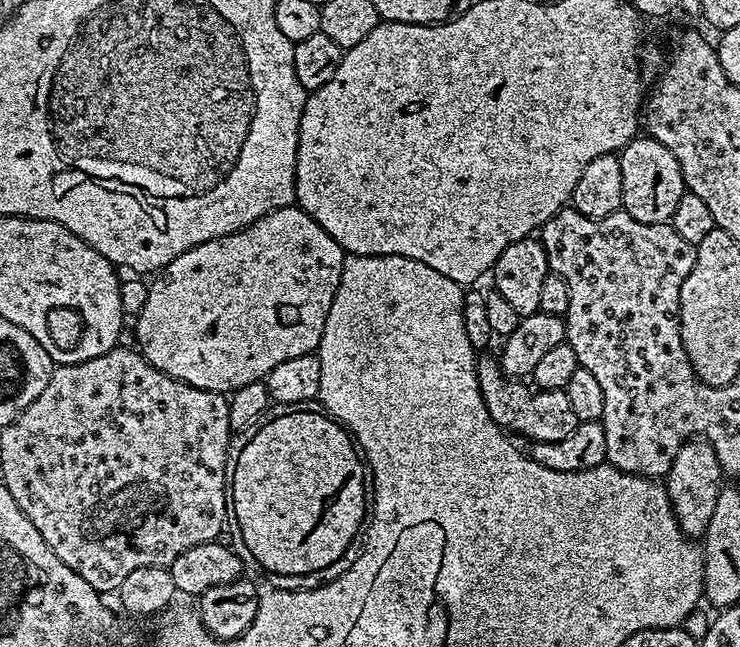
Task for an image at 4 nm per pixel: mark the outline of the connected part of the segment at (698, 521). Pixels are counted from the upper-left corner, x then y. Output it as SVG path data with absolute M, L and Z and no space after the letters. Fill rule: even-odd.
M698 438L680 447L668 471L666 487L668 501L672 503L672 513L685 537L703 537L706 526L710 526L710 518L714 514L714 505L718 502L722 487L720 476L722 469L716 451L707 441Z

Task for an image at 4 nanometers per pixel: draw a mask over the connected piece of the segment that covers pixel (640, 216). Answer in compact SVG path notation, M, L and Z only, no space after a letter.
M647 134L637 135L625 148L620 149L622 166L622 208L638 222L647 224L667 224L671 221L678 198L685 192L682 170L678 158L662 146L662 142Z

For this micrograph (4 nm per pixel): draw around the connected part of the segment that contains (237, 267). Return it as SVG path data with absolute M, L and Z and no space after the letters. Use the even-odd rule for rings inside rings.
M298 206L268 212L250 226L246 226L234 234L226 234L222 238L202 242L198 246L186 250L186 254L178 254L178 258L174 258L174 262L167 264L149 283L146 306L142 306L139 316L134 320L136 340L140 343L138 351L153 366L162 370L170 378L181 380L202 390L228 394L233 388L241 388L250 382L264 380L270 374L270 370L274 370L274 366L278 366L290 358L315 353L319 349L320 339L326 326L326 314L330 314L330 306L334 302L334 294L338 290L342 278L345 255L344 249L338 246L338 242L334 242L334 238L330 238L330 234L326 234L326 230L322 230L322 226L318 226L318 222L314 222L314 218L310 218Z

